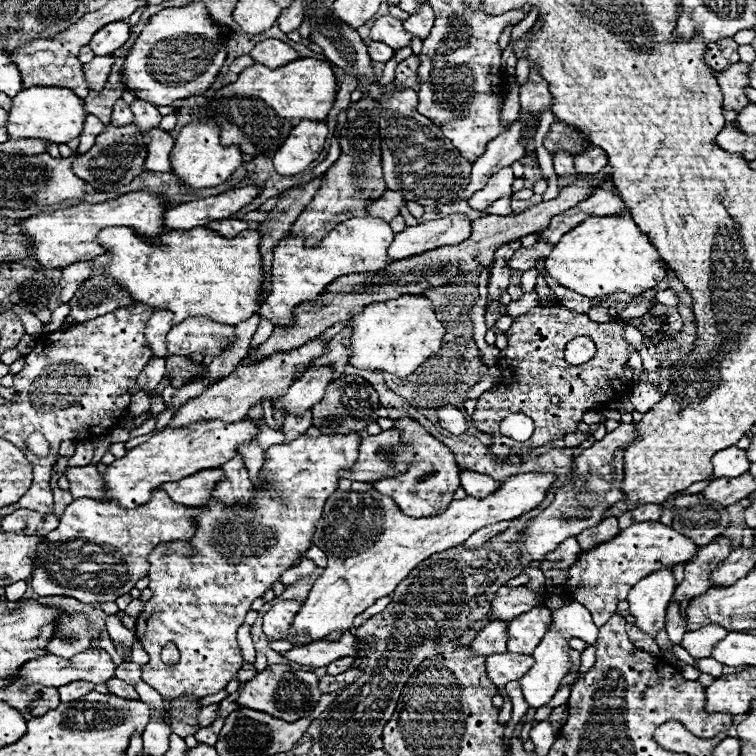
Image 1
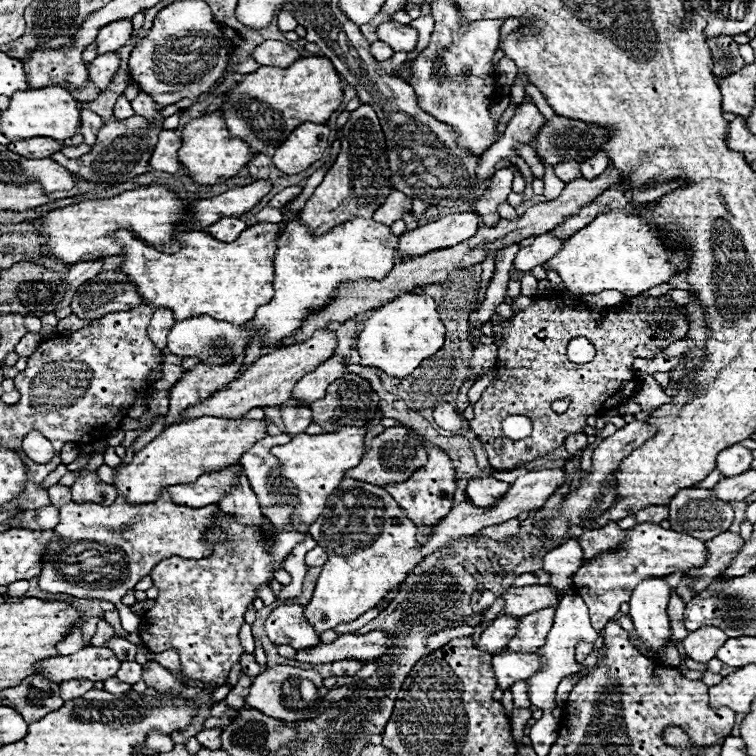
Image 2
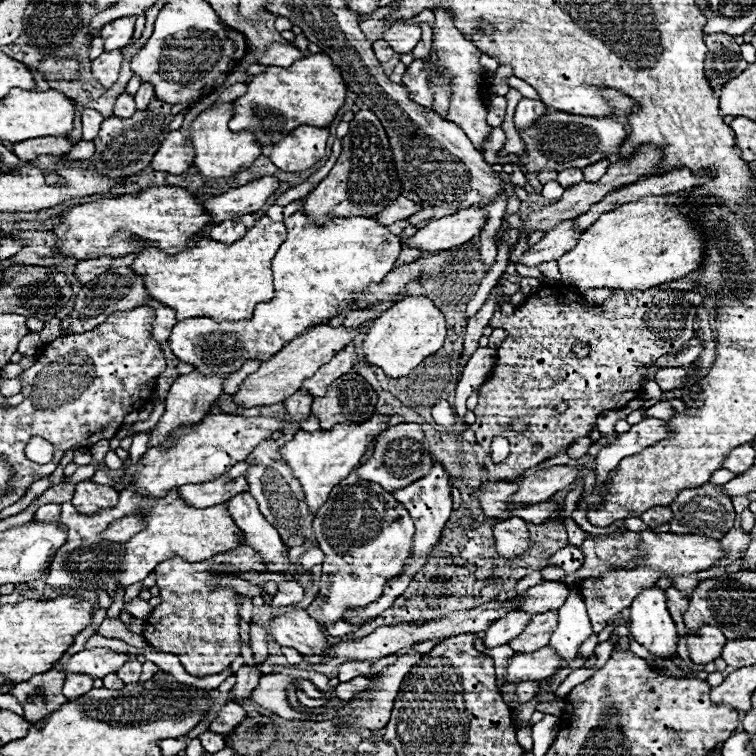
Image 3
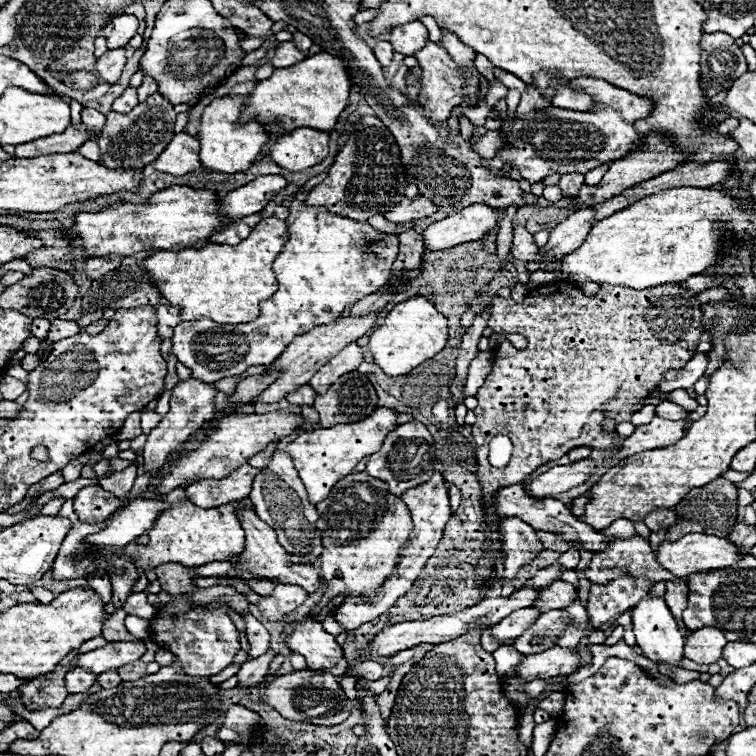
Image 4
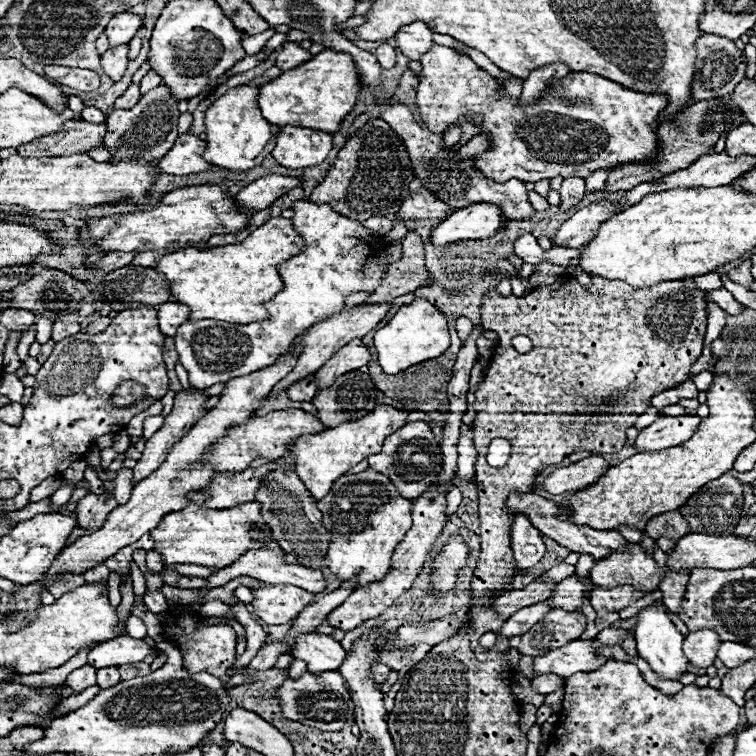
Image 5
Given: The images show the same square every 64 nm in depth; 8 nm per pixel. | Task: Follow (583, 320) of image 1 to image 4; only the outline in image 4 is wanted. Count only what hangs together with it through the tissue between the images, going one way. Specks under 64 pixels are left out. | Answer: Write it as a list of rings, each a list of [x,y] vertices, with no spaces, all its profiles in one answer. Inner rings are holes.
[[[558,280],[558,282],[554,282],[554,284],[548,284],[548,286],[540,286],[540,288],[536,288],[536,290],[532,290],[532,292],[552,292],[552,294],[530,294],[530,296],[526,296],[522,302],[514,302],[512,298],[502,298],[502,296],[492,296],[490,300],[488,300],[488,310],[490,310],[490,328],[494,330],[494,332],[498,332],[498,334],[522,334],[522,336],[526,336],[528,338],[528,348],[526,350],[516,350],[508,340],[504,340],[498,348],[496,348],[496,352],[494,352],[494,364],[492,364],[492,372],[488,374],[488,378],[486,378],[486,382],[484,382],[484,386],[478,390],[478,394],[476,394],[476,398],[478,398],[478,406],[474,408],[474,412],[476,412],[476,416],[478,416],[478,420],[476,420],[476,424],[472,424],[472,436],[474,436],[474,444],[476,444],[476,462],[478,462],[478,482],[480,482],[480,492],[482,492],[482,512],[484,512],[484,550],[486,550],[486,554],[482,556],[482,566],[478,566],[478,584],[482,584],[482,582],[488,582],[490,578],[494,578],[496,576],[496,566],[498,564],[504,564],[504,552],[502,552],[502,534],[500,534],[500,524],[502,524],[502,518],[498,518],[498,514],[496,514],[496,510],[494,510],[494,494],[498,494],[498,490],[502,490],[502,488],[506,488],[506,486],[512,486],[512,484],[526,484],[526,480],[528,480],[528,476],[536,470],[536,468],[540,468],[540,466],[544,466],[544,464],[548,464],[548,462],[552,462],[552,460],[558,460],[558,458],[562,458],[566,452],[570,452],[572,448],[578,448],[578,446],[588,446],[588,448],[596,448],[596,450],[614,450],[614,448],[618,448],[618,440],[614,440],[618,434],[614,432],[614,434],[606,434],[604,430],[602,430],[602,424],[600,424],[600,420],[604,420],[604,418],[618,418],[620,420],[620,414],[624,414],[624,412],[628,412],[628,414],[634,414],[634,412],[638,412],[644,404],[642,404],[642,400],[646,400],[648,396],[650,396],[650,392],[654,390],[654,388],[658,388],[660,386],[660,382],[662,382],[662,378],[664,378],[664,374],[668,372],[668,370],[674,370],[674,368],[684,368],[686,366],[686,362],[688,360],[692,360],[692,356],[696,354],[696,348],[698,348],[698,344],[700,344],[700,338],[702,338],[702,334],[704,334],[704,322],[702,322],[702,310],[700,310],[700,306],[702,306],[702,302],[696,298],[698,294],[696,292],[692,292],[692,290],[688,290],[686,286],[682,286],[682,284],[676,284],[676,282],[670,282],[670,284],[662,284],[662,286],[654,286],[654,288],[646,288],[646,290],[630,290],[628,286],[610,286],[610,284],[600,284],[600,292],[596,294],[596,296],[586,296],[578,286],[574,286],[572,282],[568,282],[568,280]],[[498,434],[502,434],[502,436],[508,436],[512,442],[514,442],[514,452],[512,452],[512,458],[510,458],[510,462],[508,462],[508,466],[504,466],[504,468],[494,468],[494,466],[490,466],[488,464],[488,450],[484,450],[486,446],[488,446],[488,442],[490,442],[490,438],[494,438],[494,436],[498,436]]]

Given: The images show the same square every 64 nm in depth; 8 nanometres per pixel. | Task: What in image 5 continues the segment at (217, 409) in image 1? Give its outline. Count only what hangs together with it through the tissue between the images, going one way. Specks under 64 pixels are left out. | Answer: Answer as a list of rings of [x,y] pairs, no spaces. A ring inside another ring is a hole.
[[[390,300],[390,302],[382,302],[382,304],[360,304],[360,306],[354,306],[354,308],[350,308],[350,310],[344,308],[342,312],[334,314],[334,318],[328,318],[326,322],[318,322],[316,326],[312,326],[310,330],[306,330],[306,336],[302,338],[304,350],[302,350],[302,354],[298,356],[298,362],[296,362],[294,370],[292,370],[278,386],[274,386],[272,394],[278,394],[278,392],[286,390],[292,382],[298,382],[298,380],[314,374],[320,366],[324,366],[324,364],[326,364],[342,346],[346,346],[350,340],[366,336],[370,330],[374,330],[374,328],[378,326],[378,322],[384,320],[384,316],[388,314],[390,306],[392,306],[392,300]]]

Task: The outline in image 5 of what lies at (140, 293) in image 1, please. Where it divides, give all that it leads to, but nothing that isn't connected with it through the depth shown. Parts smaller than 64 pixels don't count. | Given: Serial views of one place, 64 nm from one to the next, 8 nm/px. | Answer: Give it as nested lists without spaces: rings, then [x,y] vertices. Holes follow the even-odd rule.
[[[272,218],[240,244],[212,250],[184,248],[170,252],[160,258],[154,270],[168,278],[172,296],[180,304],[190,306],[190,320],[210,318],[232,324],[250,324],[268,316],[264,304],[282,290],[278,262],[284,262],[290,254],[298,254],[298,250],[302,250],[302,238],[298,238],[294,224],[288,218]]]

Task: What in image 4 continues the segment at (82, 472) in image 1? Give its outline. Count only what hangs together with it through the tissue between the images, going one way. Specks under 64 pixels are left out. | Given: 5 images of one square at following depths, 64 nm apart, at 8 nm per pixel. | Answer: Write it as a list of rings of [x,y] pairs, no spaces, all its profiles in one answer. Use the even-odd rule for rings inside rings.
[[[86,486],[74,498],[74,510],[82,522],[102,522],[120,508],[120,500],[100,486]]]

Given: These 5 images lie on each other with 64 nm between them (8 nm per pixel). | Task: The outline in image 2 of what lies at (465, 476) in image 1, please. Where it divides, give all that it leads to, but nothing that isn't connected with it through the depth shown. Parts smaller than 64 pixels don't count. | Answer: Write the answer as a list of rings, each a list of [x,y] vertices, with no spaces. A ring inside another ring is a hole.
[[[472,478],[468,480],[466,494],[476,506],[494,506],[498,498],[502,498],[504,490],[508,490],[508,484],[496,478]]]

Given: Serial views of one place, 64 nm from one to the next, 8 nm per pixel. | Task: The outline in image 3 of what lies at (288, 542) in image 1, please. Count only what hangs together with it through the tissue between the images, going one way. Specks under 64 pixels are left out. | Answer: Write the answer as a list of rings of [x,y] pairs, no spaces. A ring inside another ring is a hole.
[[[374,414],[370,420],[362,424],[338,424],[332,430],[318,430],[318,432],[298,430],[294,440],[286,442],[280,448],[280,454],[286,458],[288,466],[294,470],[294,476],[302,484],[302,490],[306,494],[306,504],[312,514],[316,514],[318,508],[328,500],[330,490],[360,464],[360,458],[370,448],[374,448],[374,438],[378,438],[382,430],[390,428],[388,420],[390,416],[386,414]],[[240,536],[236,550],[216,554],[206,562],[188,564],[182,558],[172,558],[156,566],[156,584],[160,588],[162,602],[146,620],[146,642],[160,652],[172,652],[180,658],[182,666],[192,676],[212,676],[226,670],[240,654],[238,636],[238,594],[226,586],[208,584],[226,574],[208,572],[214,564],[230,564],[236,570],[266,572],[258,554],[246,544],[246,536]]]

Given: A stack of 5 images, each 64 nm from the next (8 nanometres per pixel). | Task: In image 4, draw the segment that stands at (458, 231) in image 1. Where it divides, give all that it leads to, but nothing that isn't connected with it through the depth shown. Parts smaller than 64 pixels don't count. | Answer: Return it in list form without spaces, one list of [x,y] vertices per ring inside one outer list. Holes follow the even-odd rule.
[[[466,206],[460,212],[428,226],[422,234],[424,244],[428,250],[446,250],[462,242],[482,240],[496,226],[496,220],[498,214],[492,206]]]

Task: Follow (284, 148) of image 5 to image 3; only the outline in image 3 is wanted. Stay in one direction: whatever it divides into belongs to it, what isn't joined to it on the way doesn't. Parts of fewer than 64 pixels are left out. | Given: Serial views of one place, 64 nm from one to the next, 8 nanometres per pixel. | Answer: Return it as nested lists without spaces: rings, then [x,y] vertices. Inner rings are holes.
[[[298,126],[282,138],[270,154],[270,160],[284,172],[302,172],[320,162],[326,154],[326,128]]]

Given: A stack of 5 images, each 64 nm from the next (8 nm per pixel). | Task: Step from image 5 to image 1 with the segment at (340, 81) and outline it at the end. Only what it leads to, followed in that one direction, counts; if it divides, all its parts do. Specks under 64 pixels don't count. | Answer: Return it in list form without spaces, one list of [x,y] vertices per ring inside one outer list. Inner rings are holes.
[[[300,58],[276,70],[262,64],[246,68],[236,82],[218,90],[206,108],[208,118],[218,122],[226,146],[238,144],[250,156],[272,156],[300,120],[324,122],[336,102],[336,94],[338,84],[332,66],[326,60]]]

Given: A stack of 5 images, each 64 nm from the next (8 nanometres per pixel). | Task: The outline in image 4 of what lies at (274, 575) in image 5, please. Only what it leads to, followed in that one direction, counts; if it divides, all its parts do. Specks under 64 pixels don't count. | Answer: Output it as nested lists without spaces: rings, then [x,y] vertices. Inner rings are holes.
[[[250,498],[240,500],[240,504],[246,506],[244,510],[238,510],[238,518],[240,518],[242,528],[244,528],[244,532],[246,532],[246,548],[244,548],[244,552],[240,554],[238,562],[234,562],[232,572],[224,574],[222,578],[236,578],[240,572],[250,572],[250,574],[258,574],[260,578],[270,580],[270,582],[274,582],[274,584],[298,584],[298,586],[302,586],[306,592],[318,590],[318,586],[320,586],[320,582],[322,582],[318,570],[316,570],[314,566],[292,564],[292,562],[290,562],[290,554],[278,544],[278,538],[276,538],[274,530],[272,530],[266,522],[262,522],[262,520],[256,516],[256,512],[250,508],[250,506],[252,506]]]

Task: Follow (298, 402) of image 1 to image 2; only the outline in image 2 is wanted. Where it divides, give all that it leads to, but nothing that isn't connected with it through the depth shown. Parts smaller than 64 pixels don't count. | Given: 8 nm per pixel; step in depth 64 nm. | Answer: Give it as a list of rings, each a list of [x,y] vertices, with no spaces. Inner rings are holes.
[[[332,356],[330,360],[320,364],[314,372],[306,374],[302,378],[302,382],[296,384],[292,396],[304,404],[312,404],[314,400],[324,398],[326,386],[330,382],[334,382],[336,378],[342,378],[342,374],[346,372],[346,366],[348,366],[348,362],[342,356]]]

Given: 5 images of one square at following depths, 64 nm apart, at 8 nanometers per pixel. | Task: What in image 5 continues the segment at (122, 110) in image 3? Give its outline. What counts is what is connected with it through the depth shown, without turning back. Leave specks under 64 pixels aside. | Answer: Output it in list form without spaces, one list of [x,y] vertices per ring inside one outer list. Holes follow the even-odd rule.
[[[130,84],[128,90],[114,102],[114,108],[122,108],[122,110],[128,110],[132,108],[138,100],[140,100],[140,90],[138,90],[138,84]]]

